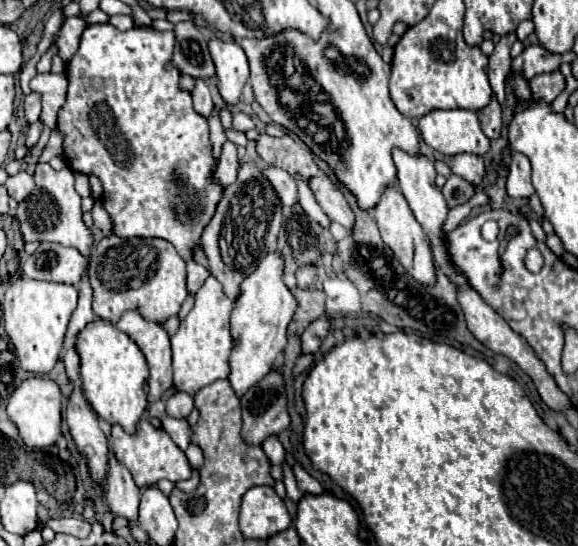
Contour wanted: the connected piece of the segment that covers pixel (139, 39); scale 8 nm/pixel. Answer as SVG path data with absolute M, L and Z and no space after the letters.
M90 24L84 28L82 36L80 36L80 48L78 52L68 60L66 64L66 78L68 78L68 96L66 96L66 104L58 110L58 130L64 138L64 158L68 164L80 164L84 174L94 174L100 178L102 186L104 186L104 194L102 194L102 204L106 208L106 212L110 214L112 222L114 222L114 234L120 238L162 238L168 240L178 254L184 260L192 258L192 252L198 248L200 244L200 236L202 230L206 228L206 224L210 222L210 218L214 216L216 204L222 198L222 188L214 182L212 176L212 166L214 166L214 158L212 158L212 144L210 144L210 134L208 134L208 122L204 116L200 116L198 112L194 112L192 108L192 96L186 90L180 90L178 80L180 80L180 72L170 64L172 58L172 50L174 50L174 32L156 32L154 28L130 28L126 32L120 32L118 28L114 28L112 24Z

